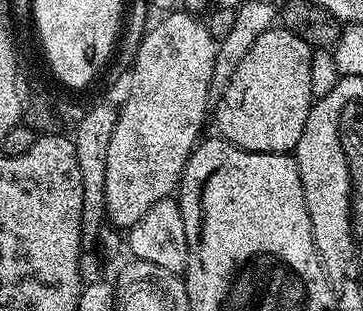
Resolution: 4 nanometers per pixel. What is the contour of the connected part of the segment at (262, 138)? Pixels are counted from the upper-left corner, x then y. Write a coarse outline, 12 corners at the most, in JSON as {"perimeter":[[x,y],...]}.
{"perimeter":[[273,26],[219,92],[221,136],[295,152],[312,48]]}

